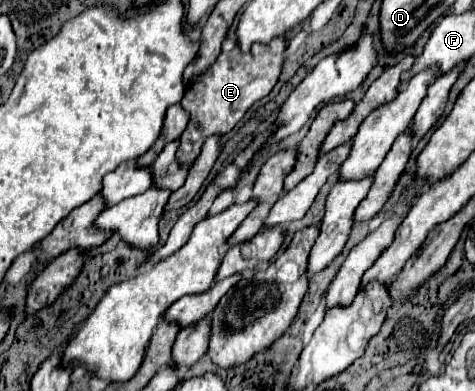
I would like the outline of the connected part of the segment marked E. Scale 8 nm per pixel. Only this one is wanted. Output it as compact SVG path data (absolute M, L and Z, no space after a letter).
M276 38L276 42L270 42L268 46L254 44L246 54L234 48L228 54L220 54L218 60L192 82L180 102L182 108L190 114L190 122L180 136L180 146L176 152L178 166L190 166L200 154L200 146L208 136L230 132L254 102L270 94L280 76L284 48L286 42L282 38Z

